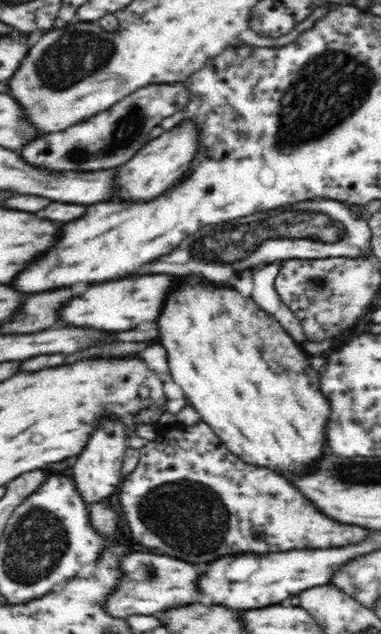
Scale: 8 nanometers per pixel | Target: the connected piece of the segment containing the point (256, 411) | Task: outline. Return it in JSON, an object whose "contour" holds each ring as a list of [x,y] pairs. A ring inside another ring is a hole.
{"contour":[[[190,273],[186,277],[178,279],[178,287],[172,289],[164,301],[162,313],[158,317],[158,333],[160,333],[160,345],[166,349],[168,353],[168,363],[170,363],[170,371],[174,381],[182,387],[183,395],[187,398],[190,405],[196,408],[198,414],[206,424],[208,424],[216,436],[228,447],[230,452],[242,458],[248,464],[256,464],[262,467],[268,467],[280,475],[285,477],[295,476],[298,473],[304,473],[310,463],[315,465],[318,457],[324,455],[327,451],[326,447],[326,419],[329,417],[329,403],[324,399],[324,395],[320,393],[320,375],[318,371],[314,371],[310,367],[310,359],[306,357],[300,343],[286,333],[280,323],[275,321],[266,311],[263,311],[254,299],[246,298],[236,289],[228,289],[224,287],[216,287],[214,283],[210,283],[206,277]]]}

